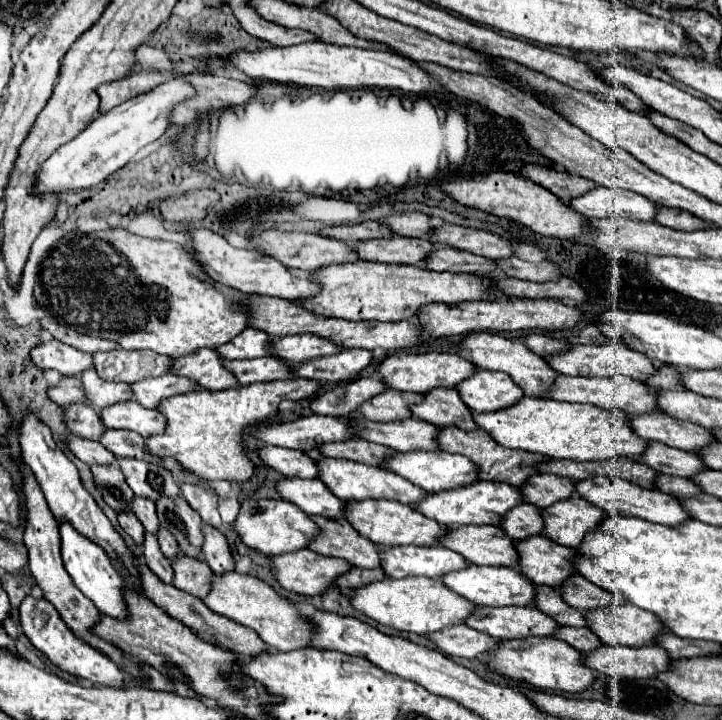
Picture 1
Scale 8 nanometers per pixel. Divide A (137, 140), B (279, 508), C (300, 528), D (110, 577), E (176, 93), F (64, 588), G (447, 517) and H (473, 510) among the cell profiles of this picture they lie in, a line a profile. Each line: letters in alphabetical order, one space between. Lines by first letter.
A E
B C
D
F
G H

